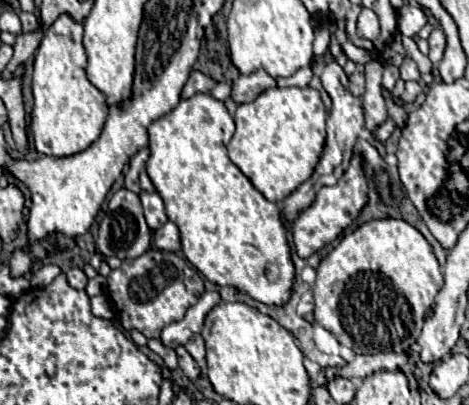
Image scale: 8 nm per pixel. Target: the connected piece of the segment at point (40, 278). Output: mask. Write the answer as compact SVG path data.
M45 264L45 266L41 266L37 272L31 274L29 282L31 282L31 286L47 286L47 284L53 282L55 276L59 276L59 272L61 272L59 266L55 266L55 264Z

